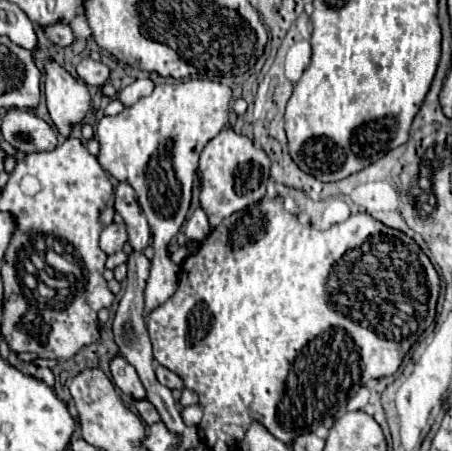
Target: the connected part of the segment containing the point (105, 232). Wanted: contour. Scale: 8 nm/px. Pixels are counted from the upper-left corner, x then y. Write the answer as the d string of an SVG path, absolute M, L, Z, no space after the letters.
M112 223L112 225L102 229L100 247L106 255L114 255L114 253L122 251L122 245L126 243L126 239L128 239L126 225L124 223Z

